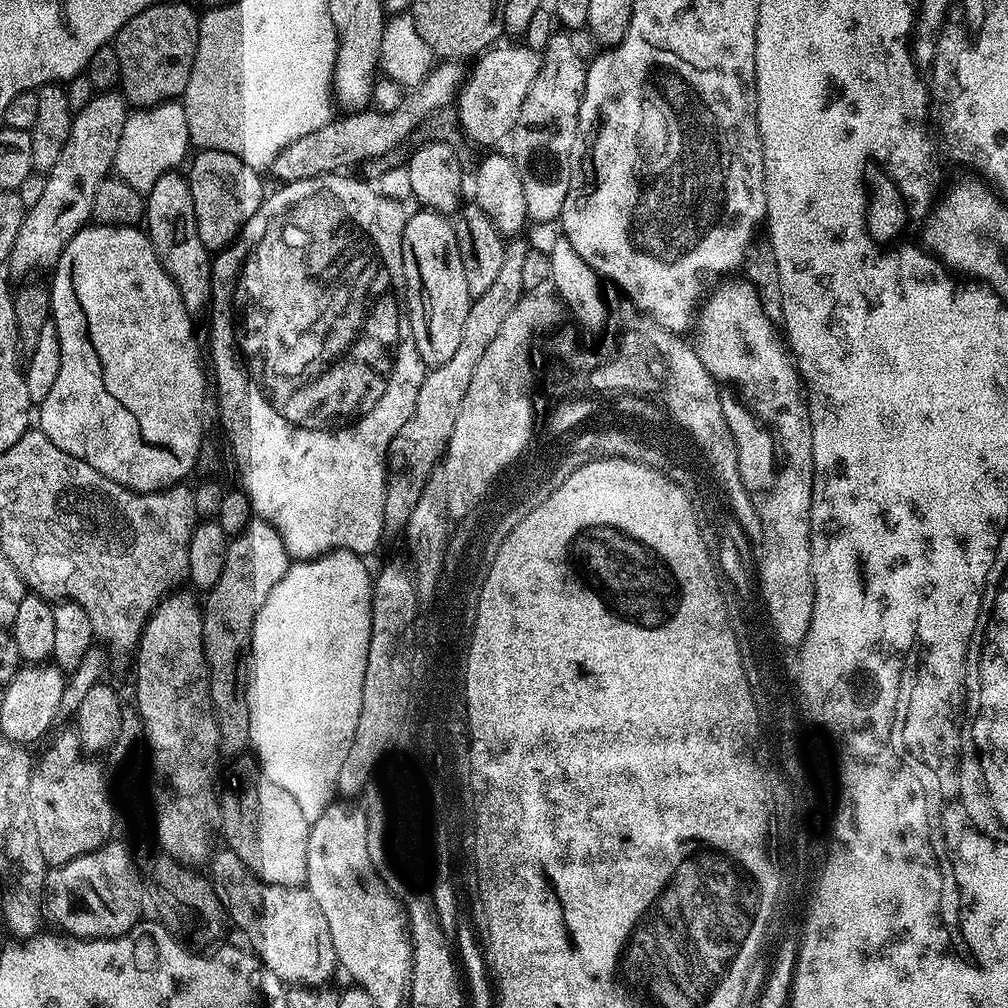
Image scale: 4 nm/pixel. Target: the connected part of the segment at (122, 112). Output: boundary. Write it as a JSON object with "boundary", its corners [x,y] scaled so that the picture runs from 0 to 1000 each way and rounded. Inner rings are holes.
{"boundary":[[[100,90],[81,109],[74,112],[69,125],[69,137],[58,157],[58,162],[46,173],[46,185],[38,204],[27,207],[22,228],[14,242],[10,266],[16,270],[28,270],[43,262],[55,263],[62,248],[91,218],[93,191],[97,181],[101,181],[112,170],[117,153],[117,137],[121,137],[121,125],[129,104],[118,90]]]}

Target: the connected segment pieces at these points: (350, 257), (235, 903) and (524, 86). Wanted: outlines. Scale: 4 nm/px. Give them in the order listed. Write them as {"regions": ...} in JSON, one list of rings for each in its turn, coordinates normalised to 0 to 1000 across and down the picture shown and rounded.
{"regions":[[[[326,173],[326,174],[323,174],[323,175],[316,175],[316,176],[315,176],[315,177],[300,177],[300,178],[299,178],[299,179],[297,179],[297,180],[296,180],[296,181],[288,181],[288,182],[287,182],[287,183],[278,183],[278,184],[277,184],[277,186],[275,186],[275,188],[276,188],[276,188],[275,188],[275,190],[270,190],[270,189],[267,189],[267,190],[266,190],[266,191],[265,191],[265,193],[263,193],[263,196],[262,196],[262,198],[261,198],[261,199],[260,199],[260,201],[258,201],[258,203],[257,203],[257,204],[256,204],[256,208],[255,208],[255,209],[254,209],[254,210],[253,210],[253,212],[252,212],[252,213],[251,213],[251,214],[249,214],[249,216],[248,216],[248,217],[246,217],[246,219],[245,219],[245,220],[243,220],[243,222],[242,222],[242,227],[240,227],[240,229],[239,229],[239,230],[237,230],[237,231],[236,231],[236,233],[234,233],[234,237],[233,237],[233,238],[231,238],[231,239],[230,239],[230,241],[229,241],[229,242],[227,242],[227,243],[226,243],[226,245],[224,245],[224,246],[220,246],[220,247],[217,247],[217,249],[215,249],[215,250],[214,250],[214,251],[213,251],[213,254],[212,254],[212,257],[211,257],[211,258],[210,258],[210,296],[209,296],[209,299],[208,299],[208,311],[209,311],[209,310],[210,310],[210,365],[209,365],[209,361],[208,361],[208,369],[209,369],[209,372],[210,372],[210,369],[211,369],[211,371],[212,371],[212,372],[214,372],[214,401],[215,401],[215,403],[216,403],[216,404],[218,404],[218,421],[219,421],[219,423],[220,423],[220,424],[222,424],[222,425],[223,425],[223,427],[224,427],[224,428],[226,428],[226,437],[227,437],[227,438],[228,438],[228,439],[230,439],[230,452],[231,452],[231,454],[232,454],[232,455],[234,455],[234,464],[235,464],[235,466],[236,466],[236,467],[238,467],[238,480],[237,480],[237,483],[238,483],[238,484],[239,484],[239,485],[240,485],[240,486],[241,486],[241,487],[242,487],[242,488],[243,488],[243,489],[244,489],[244,491],[245,491],[245,492],[246,492],[246,493],[247,493],[247,494],[248,494],[248,498],[249,498],[249,499],[250,499],[250,506],[251,506],[251,509],[253,509],[253,511],[254,511],[254,512],[255,512],[255,513],[257,513],[257,515],[259,515],[259,516],[263,516],[263,517],[264,517],[264,519],[265,519],[265,520],[268,520],[268,521],[270,521],[270,522],[272,522],[272,524],[273,524],[273,525],[274,525],[274,526],[276,526],[276,530],[277,530],[277,531],[278,531],[278,533],[279,533],[279,534],[280,534],[280,538],[281,538],[281,539],[282,539],[282,541],[283,541],[283,542],[284,542],[284,546],[285,546],[285,547],[286,547],[286,551],[287,551],[287,553],[289,553],[289,555],[290,555],[290,556],[291,556],[291,557],[296,557],[296,556],[310,556],[310,555],[311,555],[311,554],[312,554],[312,553],[313,553],[313,552],[321,552],[321,551],[323,551],[323,550],[324,550],[324,549],[325,549],[325,548],[332,548],[332,547],[333,547],[333,545],[334,545],[334,544],[338,544],[338,545],[339,545],[339,546],[347,546],[347,547],[348,547],[348,548],[351,548],[351,549],[353,549],[353,551],[354,551],[354,552],[356,552],[356,553],[358,553],[358,554],[361,554],[361,553],[364,553],[364,551],[363,551],[363,550],[364,550],[364,548],[369,548],[369,547],[371,547],[371,546],[372,546],[372,544],[373,544],[373,543],[375,543],[375,542],[376,542],[376,540],[377,540],[377,531],[379,531],[379,530],[381,530],[381,531],[382,531],[382,528],[383,528],[383,525],[382,525],[382,522],[381,522],[381,503],[382,503],[382,502],[383,502],[383,478],[384,478],[384,477],[385,477],[385,470],[384,470],[384,467],[383,467],[383,461],[384,461],[384,458],[385,458],[385,443],[386,443],[386,442],[387,442],[387,438],[391,438],[391,431],[395,431],[395,427],[399,427],[399,423],[403,423],[403,415],[407,415],[407,411],[411,411],[411,399],[415,399],[415,387],[416,387],[416,386],[417,386],[417,384],[418,384],[418,383],[419,383],[419,379],[420,379],[420,378],[421,378],[421,371],[422,371],[422,368],[423,368],[423,363],[422,363],[422,362],[421,362],[421,360],[420,360],[420,359],[419,359],[419,355],[418,355],[418,354],[417,354],[417,352],[416,352],[416,351],[415,351],[415,343],[414,343],[414,342],[413,342],[413,340],[412,340],[412,339],[411,339],[411,327],[410,327],[410,326],[409,326],[409,324],[408,324],[408,323],[407,323],[407,315],[406,315],[406,314],[405,314],[405,308],[404,308],[404,305],[403,305],[403,291],[402,291],[402,288],[401,288],[401,261],[400,261],[400,260],[399,260],[399,232],[400,232],[400,231],[401,231],[401,219],[402,219],[402,217],[403,217],[403,209],[402,209],[402,210],[401,210],[401,206],[400,206],[400,204],[399,204],[399,203],[397,203],[397,202],[396,202],[396,200],[395,200],[395,199],[393,199],[393,198],[388,198],[388,196],[387,196],[387,195],[385,195],[385,194],[376,194],[376,192],[375,192],[375,191],[373,191],[373,190],[372,190],[372,188],[371,188],[371,188],[369,188],[369,187],[372,187],[372,186],[370,186],[370,184],[369,184],[369,183],[368,183],[368,182],[365,182],[365,181],[362,181],[362,180],[361,180],[361,179],[360,179],[360,178],[357,178],[357,177],[354,177],[354,179],[352,179],[352,177],[351,177],[351,176],[349,176],[349,173]]],[[[229,843],[211,845],[209,861],[210,880],[214,882],[229,920],[231,917],[246,932],[245,939],[275,970],[281,972],[283,977],[319,978],[332,964],[335,964],[333,943],[327,931],[327,919],[323,915],[323,907],[319,907],[315,895],[312,895],[312,887],[308,887],[305,880],[285,881],[257,873],[244,859],[244,855],[240,855],[240,851],[236,851],[236,847],[232,847]]],[[[519,42],[505,48],[489,46],[471,57],[450,96],[450,106],[455,130],[464,139],[484,147],[507,136],[512,128],[514,113],[518,113],[518,101],[522,101],[530,77],[534,77],[537,53],[531,52]]]]}

